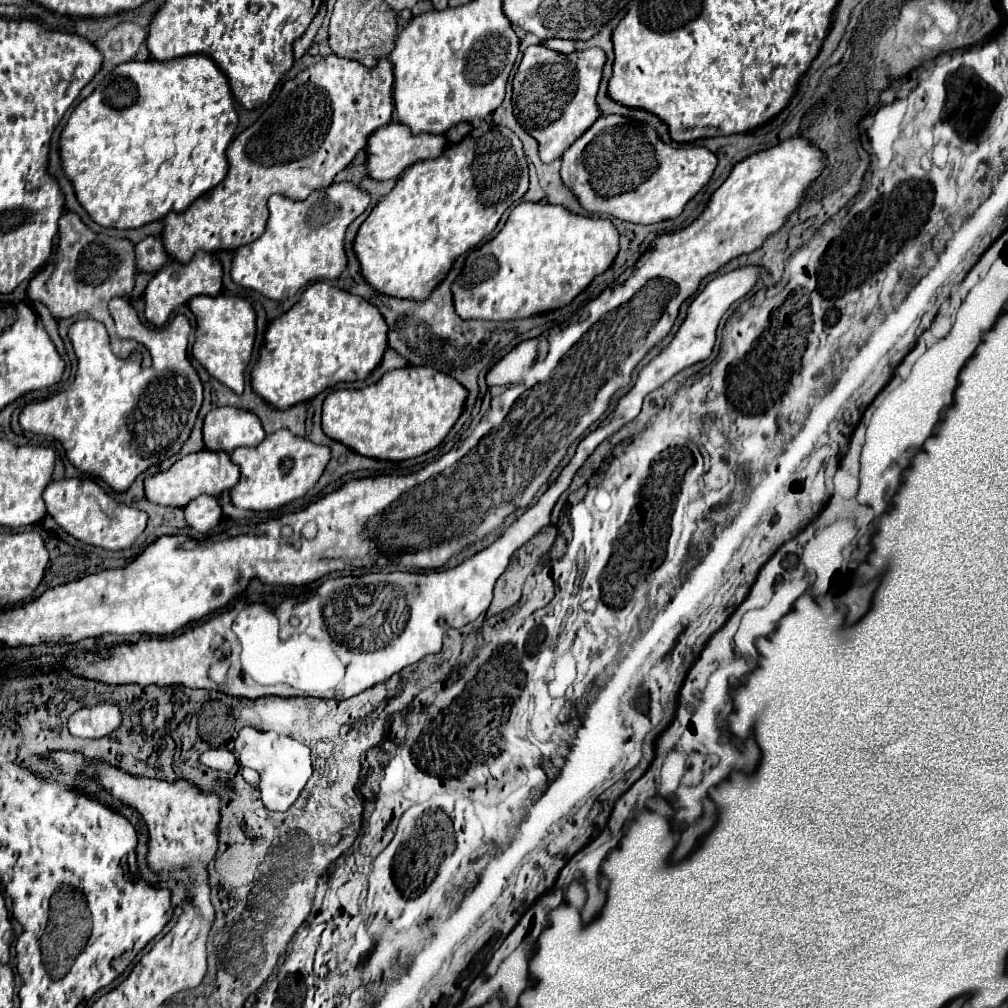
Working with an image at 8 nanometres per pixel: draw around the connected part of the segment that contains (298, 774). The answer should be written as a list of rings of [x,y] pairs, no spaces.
[[[251,727],[241,729],[233,745],[235,745],[233,753],[237,757],[237,763],[241,767],[251,767],[259,773],[259,791],[265,807],[287,811],[295,803],[295,799],[299,797],[301,789],[305,787],[305,783],[313,773],[309,749],[275,731],[257,731]]]

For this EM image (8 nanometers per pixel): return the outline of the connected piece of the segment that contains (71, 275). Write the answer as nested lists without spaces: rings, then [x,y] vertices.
[[[67,211],[59,219],[59,245],[53,253],[51,261],[37,273],[27,287],[29,301],[39,301],[49,307],[51,315],[55,319],[73,317],[77,313],[87,313],[89,317],[103,321],[109,335],[115,353],[127,355],[127,341],[123,343],[117,337],[115,323],[109,315],[109,301],[113,297],[129,295],[135,287],[137,277],[137,261],[135,261],[135,245],[129,239],[109,237],[103,233],[91,231],[77,213]]]

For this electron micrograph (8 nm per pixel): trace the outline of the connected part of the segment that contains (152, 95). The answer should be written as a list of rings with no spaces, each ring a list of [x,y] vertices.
[[[207,55],[171,61],[129,61],[113,69],[71,113],[61,133],[61,159],[79,203],[101,227],[137,229],[171,211],[187,209],[199,195],[227,175],[227,147],[237,131],[231,87],[219,65]]]

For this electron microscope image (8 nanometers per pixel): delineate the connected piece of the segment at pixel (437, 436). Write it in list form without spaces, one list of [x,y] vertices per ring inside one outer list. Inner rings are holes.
[[[407,365],[401,369],[387,371],[377,383],[369,387],[341,389],[329,393],[329,397],[323,403],[323,431],[331,439],[337,439],[343,445],[351,447],[353,451],[357,451],[359,455],[385,461],[405,461],[435,449],[447,437],[447,433],[463,413],[465,401],[467,401],[467,389],[449,375],[433,367]]]

